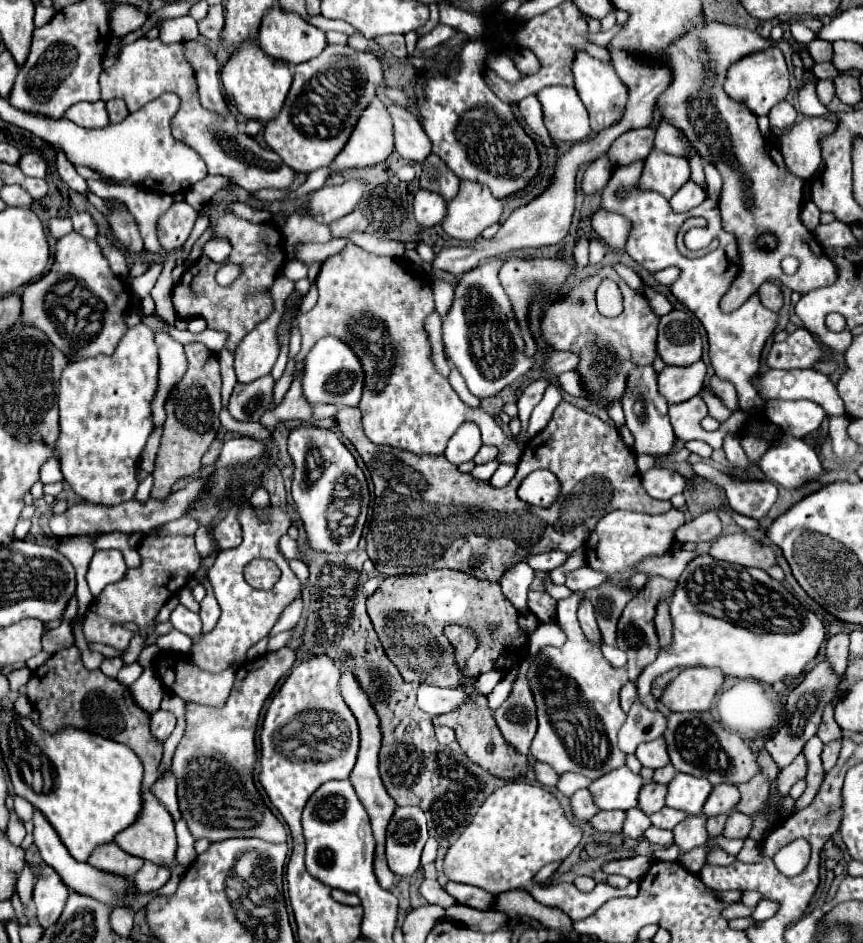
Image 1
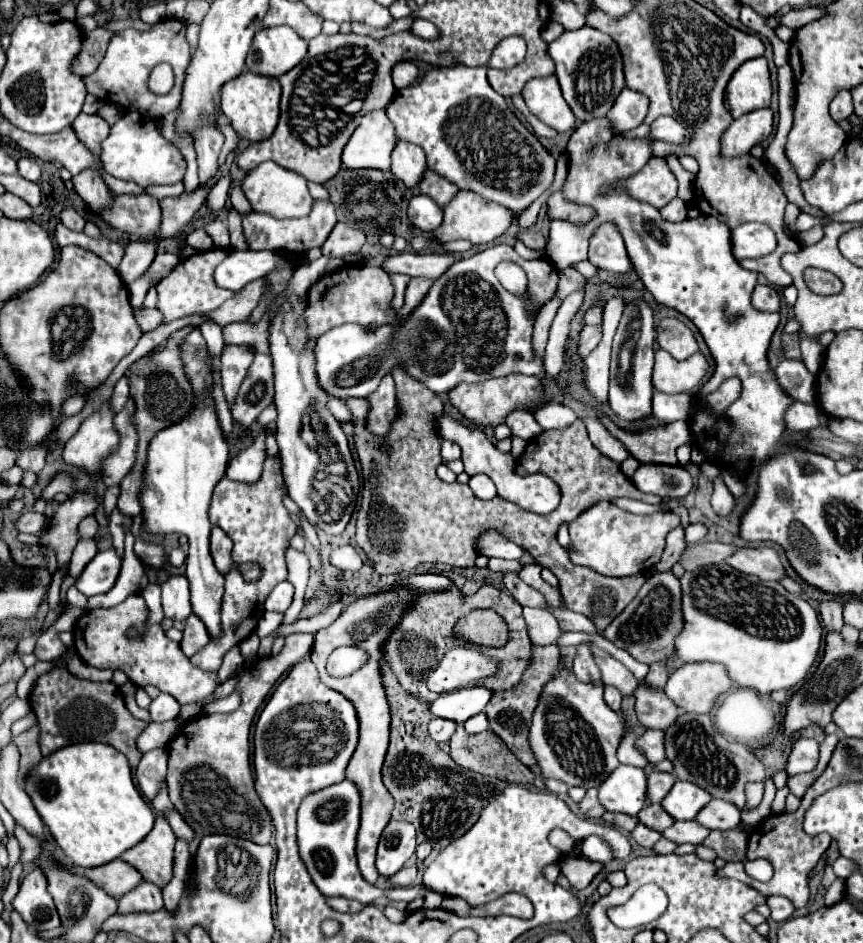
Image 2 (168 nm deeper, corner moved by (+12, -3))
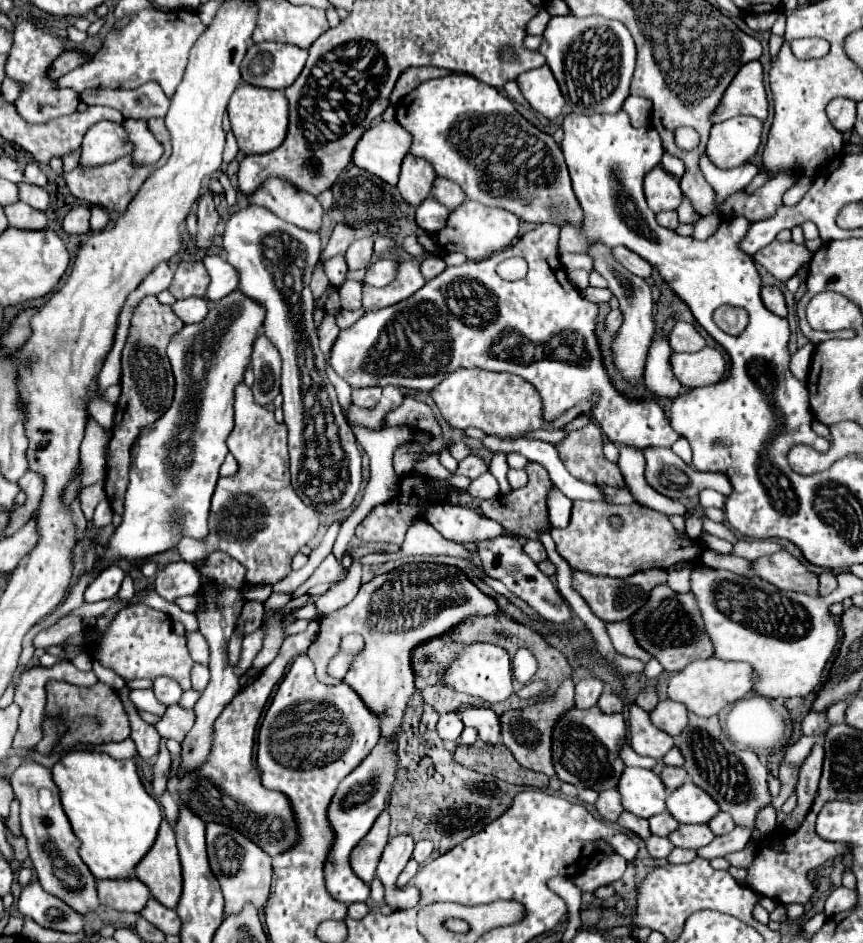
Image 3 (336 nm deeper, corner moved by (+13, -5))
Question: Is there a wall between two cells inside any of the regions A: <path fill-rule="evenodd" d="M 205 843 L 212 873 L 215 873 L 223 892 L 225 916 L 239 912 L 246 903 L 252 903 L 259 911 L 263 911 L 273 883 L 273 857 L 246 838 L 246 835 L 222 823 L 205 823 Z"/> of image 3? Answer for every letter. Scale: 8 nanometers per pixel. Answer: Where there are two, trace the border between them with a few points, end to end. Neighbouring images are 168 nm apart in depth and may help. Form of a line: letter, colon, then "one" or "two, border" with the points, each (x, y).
A: one

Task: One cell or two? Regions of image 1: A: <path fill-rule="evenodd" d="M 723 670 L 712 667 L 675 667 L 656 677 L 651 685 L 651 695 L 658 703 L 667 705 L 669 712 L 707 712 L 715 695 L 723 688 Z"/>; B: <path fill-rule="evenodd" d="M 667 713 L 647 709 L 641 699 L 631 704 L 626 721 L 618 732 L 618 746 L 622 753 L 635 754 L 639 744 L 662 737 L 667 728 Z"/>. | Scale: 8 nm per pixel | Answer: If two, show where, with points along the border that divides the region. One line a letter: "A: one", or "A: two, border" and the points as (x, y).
A: two, border (682, 668), (662, 692), (659, 699), (660, 702)
B: one

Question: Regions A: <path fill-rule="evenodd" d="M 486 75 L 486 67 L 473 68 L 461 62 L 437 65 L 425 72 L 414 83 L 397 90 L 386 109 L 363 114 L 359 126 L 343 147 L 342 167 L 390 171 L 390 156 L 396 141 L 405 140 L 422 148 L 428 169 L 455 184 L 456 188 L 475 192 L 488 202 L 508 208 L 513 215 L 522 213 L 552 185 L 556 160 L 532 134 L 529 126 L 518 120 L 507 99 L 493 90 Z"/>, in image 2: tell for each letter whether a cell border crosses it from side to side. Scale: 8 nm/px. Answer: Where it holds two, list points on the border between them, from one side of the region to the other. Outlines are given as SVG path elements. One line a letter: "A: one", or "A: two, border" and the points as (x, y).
A: two, border (386, 109), (387, 119), (394, 127), (398, 138)

